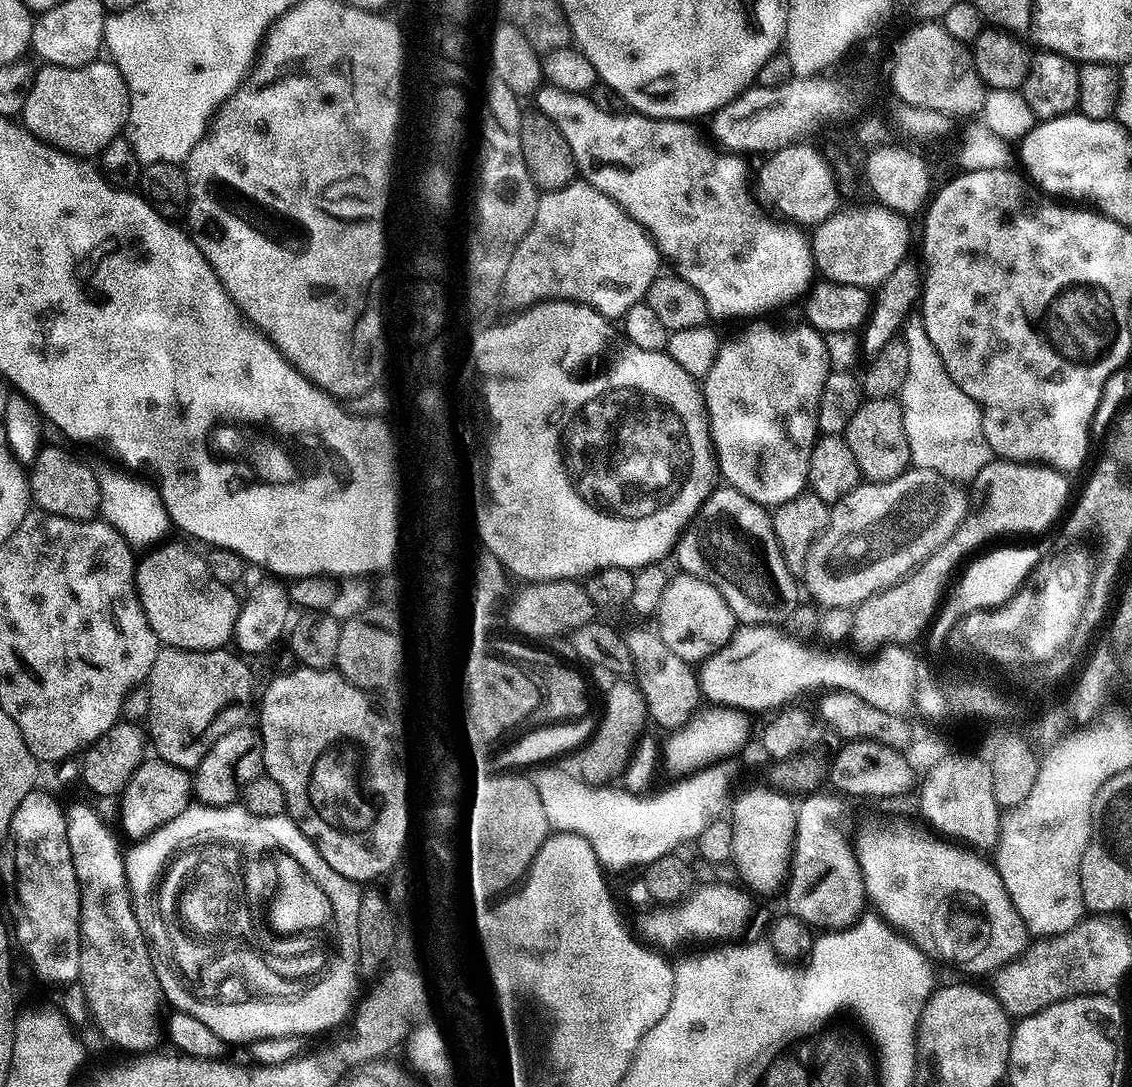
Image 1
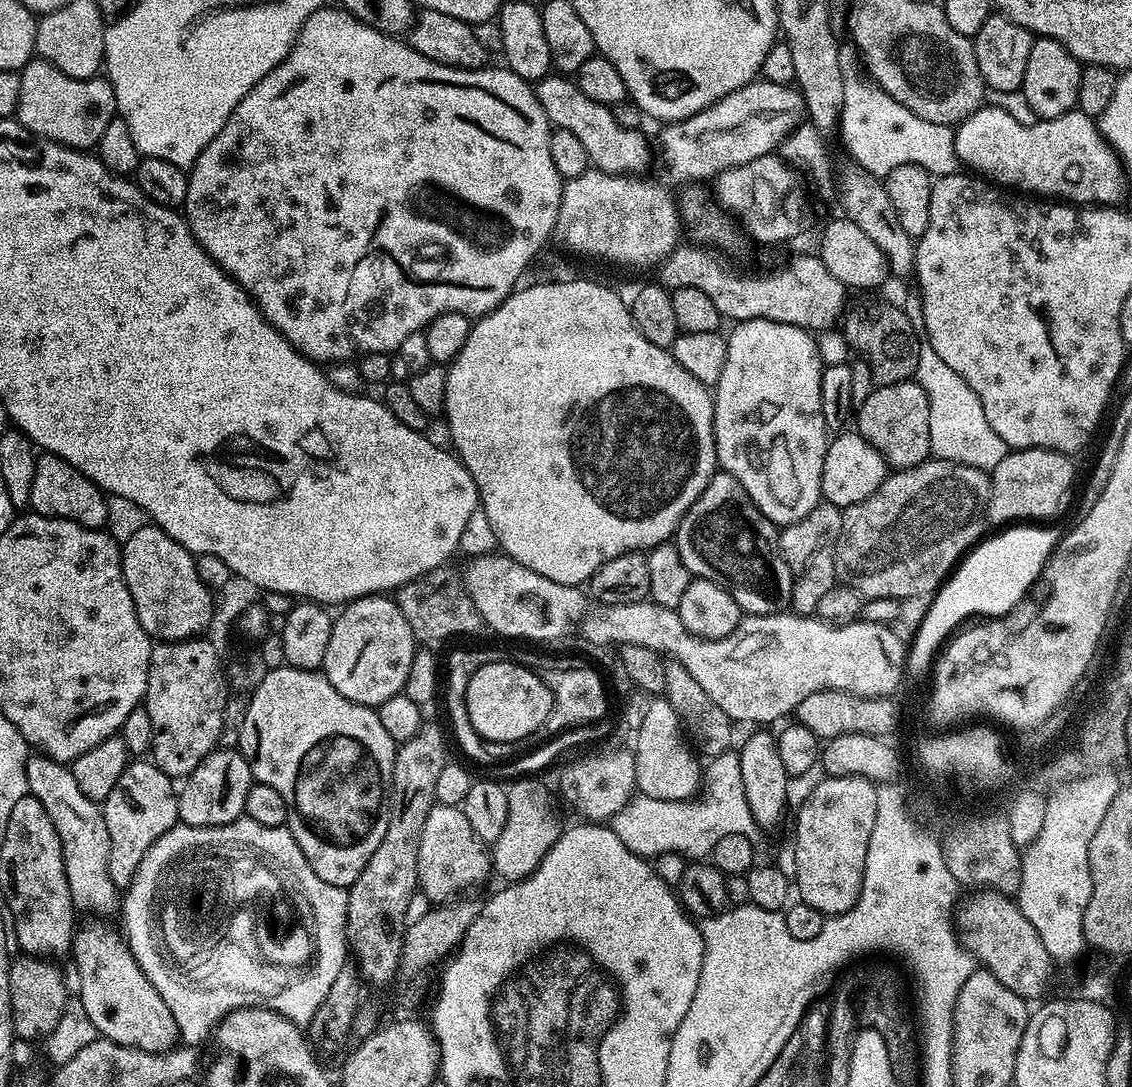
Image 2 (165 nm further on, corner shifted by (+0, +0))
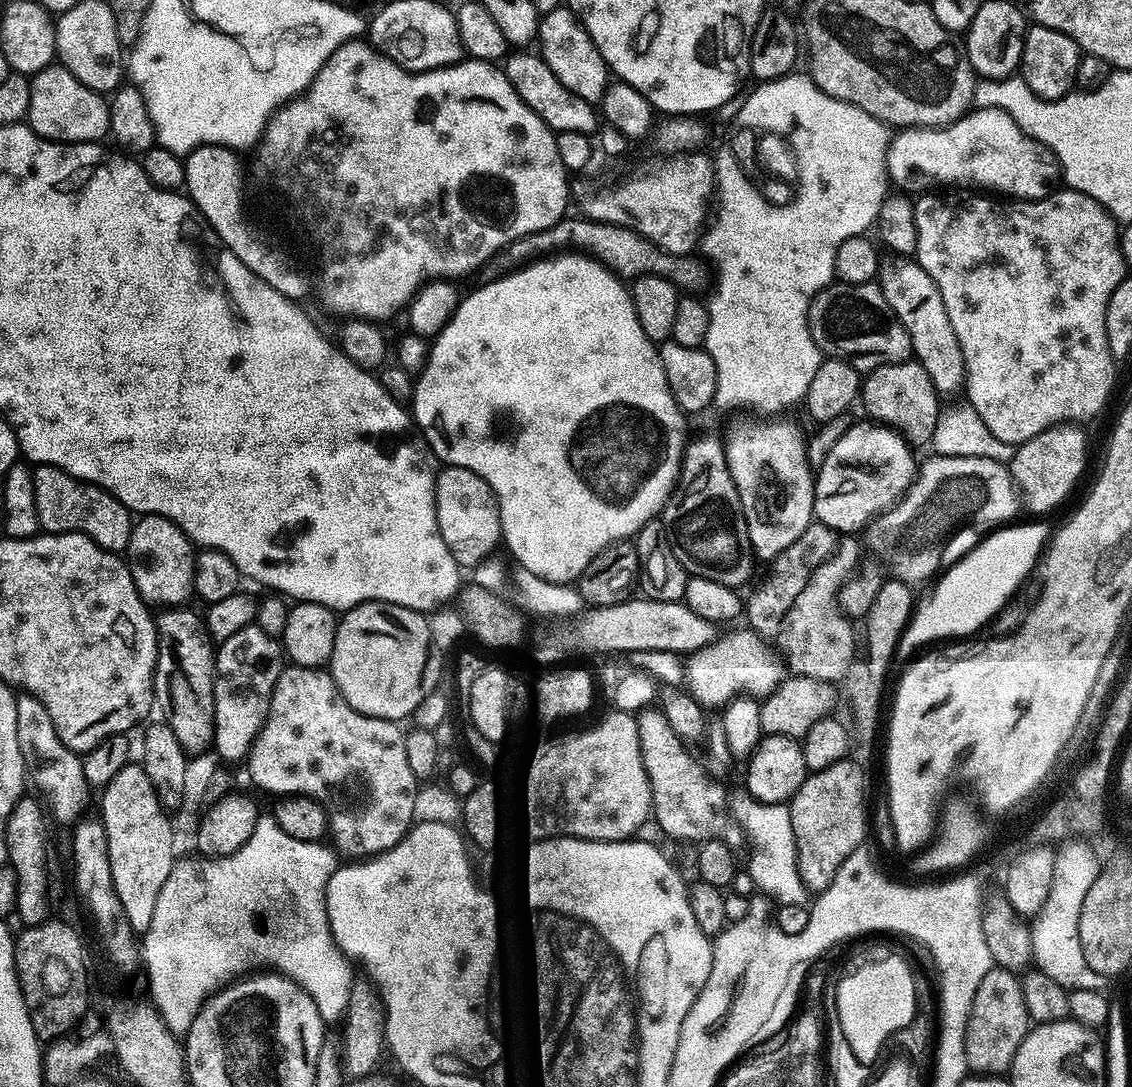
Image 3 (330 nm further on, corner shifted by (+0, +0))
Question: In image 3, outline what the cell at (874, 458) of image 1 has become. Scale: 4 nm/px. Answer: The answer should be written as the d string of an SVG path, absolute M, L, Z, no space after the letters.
M902 360L890 366L878 366L863 377L860 400L871 419L896 429L911 445L931 441L942 411L941 401L930 374L915 360Z

